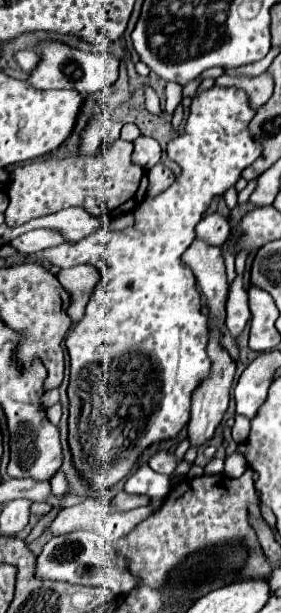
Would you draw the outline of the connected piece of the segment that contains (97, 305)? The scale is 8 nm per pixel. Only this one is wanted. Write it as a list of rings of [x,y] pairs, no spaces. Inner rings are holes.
[[[210,87],[202,93],[198,93],[196,97],[192,97],[192,105],[190,105],[190,115],[188,115],[188,121],[186,121],[186,127],[184,131],[172,139],[166,147],[166,153],[172,161],[176,161],[182,171],[180,175],[174,179],[174,183],[164,189],[160,195],[156,197],[146,197],[144,203],[134,211],[134,223],[122,231],[112,231],[112,229],[106,229],[106,227],[100,227],[96,229],[90,237],[84,237],[82,241],[78,243],[62,243],[58,247],[50,247],[46,251],[40,251],[40,253],[34,253],[34,255],[24,255],[26,259],[36,259],[36,261],[42,261],[42,259],[48,259],[52,265],[58,265],[58,267],[72,267],[72,265],[82,265],[82,263],[88,263],[88,265],[94,265],[98,267],[102,279],[94,291],[94,295],[90,297],[88,305],[86,305],[86,313],[84,317],[74,325],[70,327],[68,331],[68,355],[70,355],[70,385],[68,385],[68,399],[70,399],[70,405],[68,405],[68,445],[70,445],[70,451],[72,451],[72,465],[76,467],[78,475],[88,483],[88,491],[86,493],[92,493],[92,495],[108,495],[110,489],[114,485],[118,485],[122,479],[126,479],[136,467],[138,467],[138,459],[142,457],[142,453],[152,447],[154,443],[160,443],[160,441],[168,441],[168,439],[174,439],[188,423],[190,419],[190,399],[192,399],[192,393],[198,389],[198,385],[202,383],[202,379],[208,377],[210,373],[210,359],[208,359],[208,353],[206,353],[206,345],[208,345],[208,325],[206,325],[206,315],[202,313],[202,303],[200,303],[200,293],[196,289],[196,277],[194,273],[190,273],[190,269],[186,269],[186,265],[182,265],[182,253],[188,249],[188,245],[196,239],[194,237],[194,227],[198,225],[198,221],[202,219],[204,211],[210,207],[212,199],[214,197],[220,197],[224,195],[230,187],[234,187],[234,183],[240,179],[240,173],[250,167],[260,155],[262,155],[262,145],[258,145],[258,141],[254,139],[254,135],[250,133],[248,129],[248,123],[252,121],[256,109],[252,107],[248,95],[242,91],[242,89],[236,89],[236,87]]]

